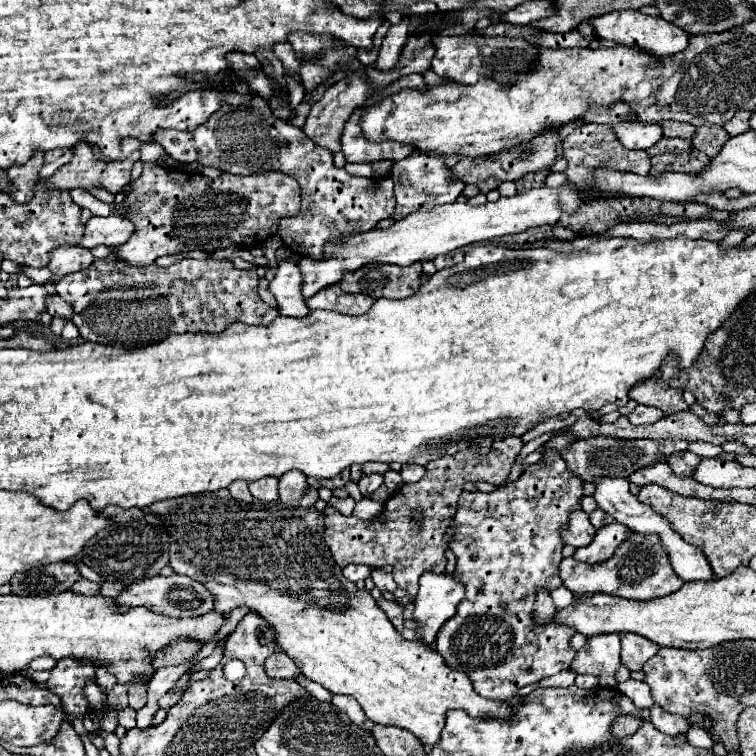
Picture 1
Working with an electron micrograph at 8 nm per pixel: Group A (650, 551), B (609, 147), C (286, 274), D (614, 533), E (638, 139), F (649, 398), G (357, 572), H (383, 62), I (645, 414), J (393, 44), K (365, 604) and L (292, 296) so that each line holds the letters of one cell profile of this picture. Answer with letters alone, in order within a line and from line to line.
A
B
C L
D
E
F
G
H J
I
K

